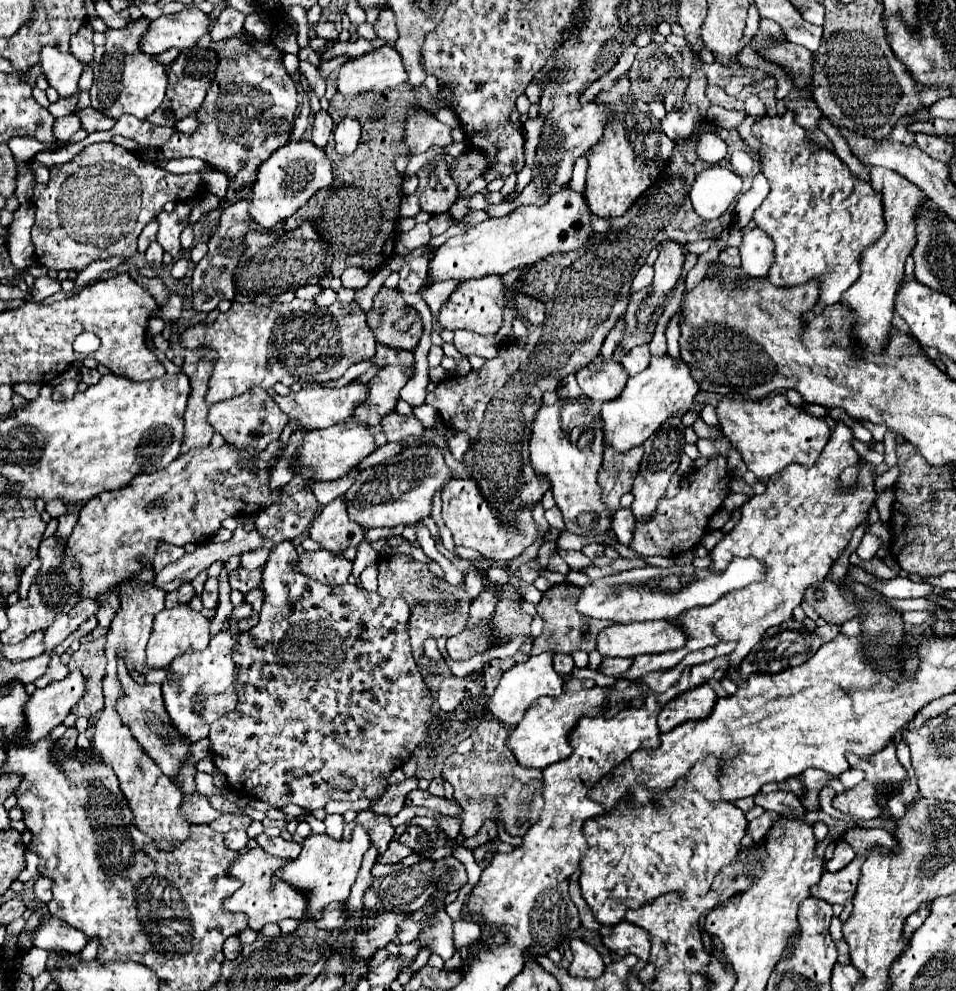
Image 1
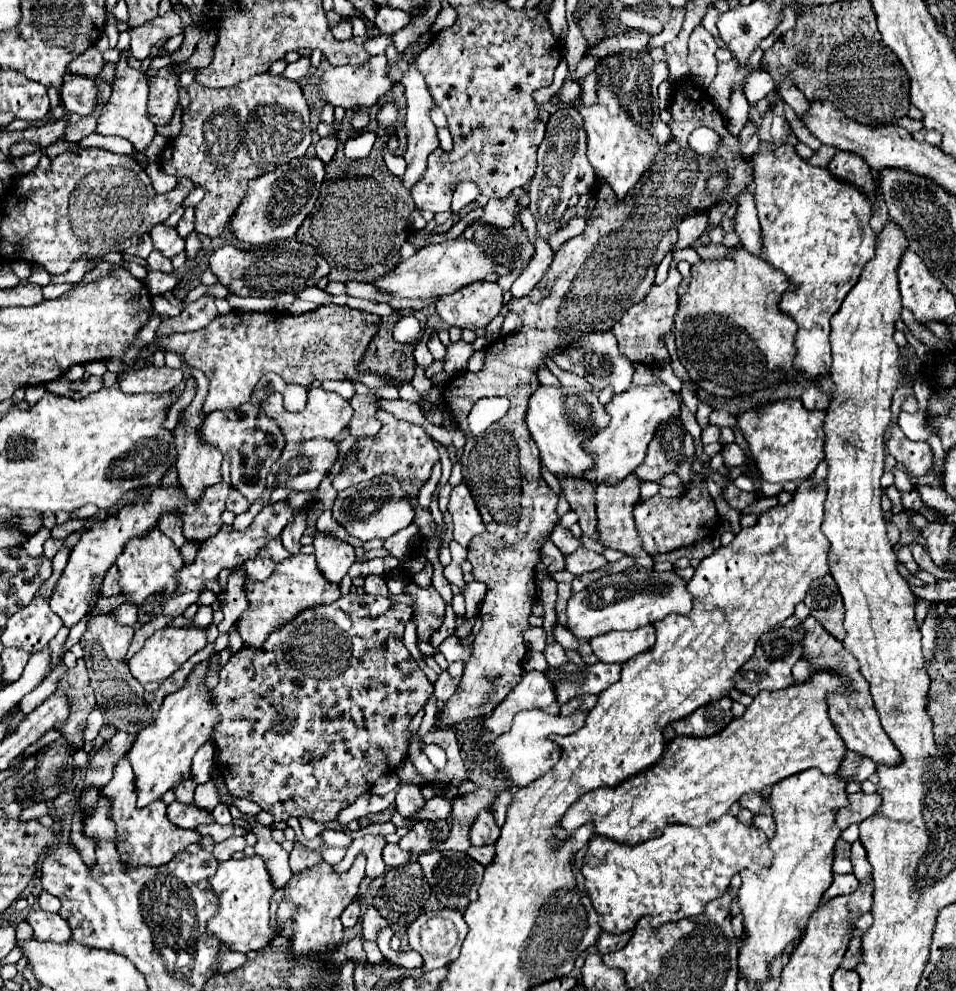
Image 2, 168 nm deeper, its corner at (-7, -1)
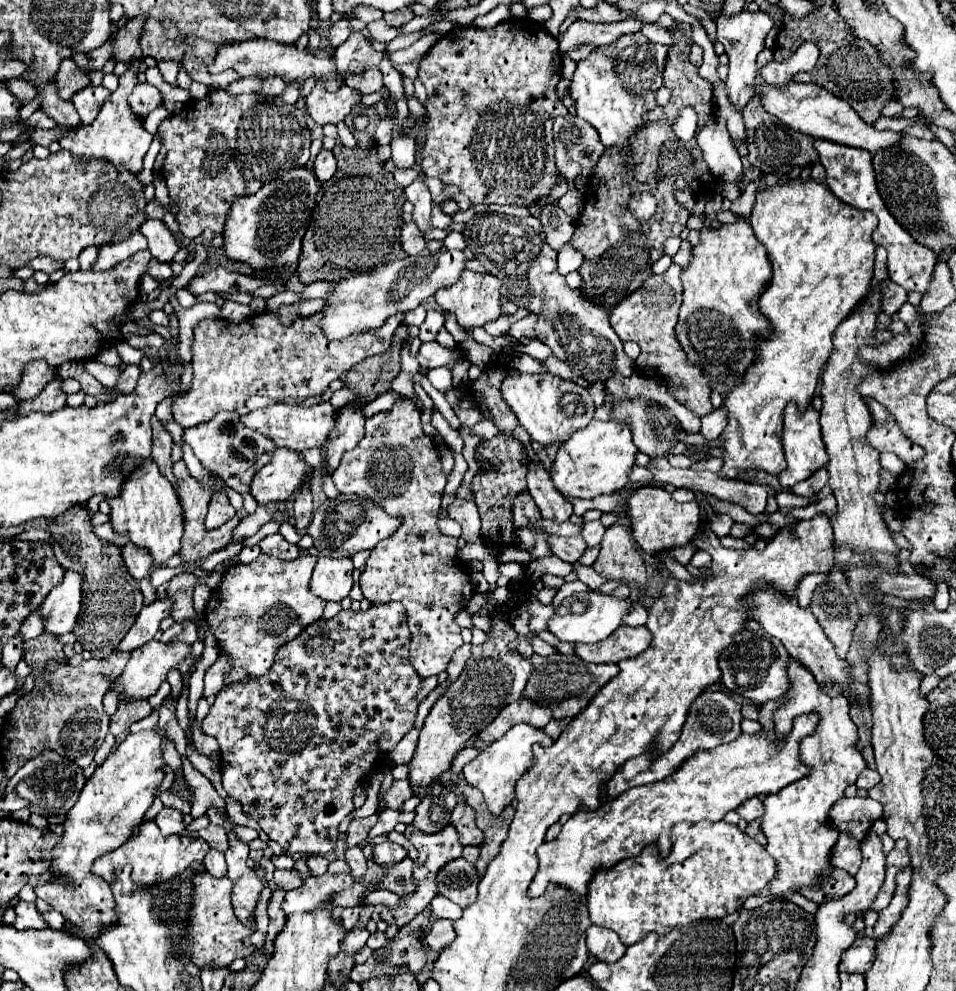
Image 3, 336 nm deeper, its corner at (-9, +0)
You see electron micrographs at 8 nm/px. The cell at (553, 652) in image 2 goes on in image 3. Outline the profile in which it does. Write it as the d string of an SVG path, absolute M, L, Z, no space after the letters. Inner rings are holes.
M530 637L530 645L532 645L532 649L534 649L534 653L536 653L536 655L550 657L550 655L554 655L554 653L556 653L556 651L552 649L552 645L544 643L544 641L542 641L542 639L538 639L538 637Z

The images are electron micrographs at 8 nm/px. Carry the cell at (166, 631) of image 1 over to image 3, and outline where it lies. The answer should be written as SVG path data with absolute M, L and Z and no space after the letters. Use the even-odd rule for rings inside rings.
M150 641L146 643L142 649L136 649L130 653L130 659L124 667L124 671L120 673L118 681L114 683L112 687L112 693L106 693L104 695L104 709L108 715L114 715L114 711L118 709L118 703L122 701L138 701L138 699L148 699L152 697L160 683L166 679L166 673L172 669L172 667L178 667L186 657L190 655L190 647L184 645L184 643L172 643L172 645L166 645L166 643L160 643L160 641Z

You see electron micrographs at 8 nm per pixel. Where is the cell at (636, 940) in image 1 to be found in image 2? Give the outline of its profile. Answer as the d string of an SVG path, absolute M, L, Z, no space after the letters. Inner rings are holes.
M602 932L596 946L600 954L608 954L608 952L616 952L620 948L624 948L630 940L632 932L624 932L624 934L610 934L610 932Z

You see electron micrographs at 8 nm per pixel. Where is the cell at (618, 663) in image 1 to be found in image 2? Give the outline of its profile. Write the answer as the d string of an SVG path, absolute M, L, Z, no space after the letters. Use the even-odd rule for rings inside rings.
M568 662L568 666L560 670L546 670L548 676L556 682L556 698L560 704L568 702L580 694L600 694L610 684L620 678L620 664L596 662L592 666L576 666Z

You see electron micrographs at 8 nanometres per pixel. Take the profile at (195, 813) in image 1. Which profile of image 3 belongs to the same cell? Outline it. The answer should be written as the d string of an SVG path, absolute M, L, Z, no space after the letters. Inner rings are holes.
M162 809L156 815L156 825L160 827L162 835L182 835L184 833L184 825L182 825L182 813L174 811L174 809Z

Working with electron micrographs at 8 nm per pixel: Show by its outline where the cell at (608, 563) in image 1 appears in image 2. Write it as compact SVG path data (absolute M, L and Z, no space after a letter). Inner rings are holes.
M580 548L574 554L566 556L566 570L570 570L576 576L586 574L586 572L594 572L594 570L600 570L600 568L606 568L608 564L610 562L602 554L596 554L592 550L588 550L588 548Z

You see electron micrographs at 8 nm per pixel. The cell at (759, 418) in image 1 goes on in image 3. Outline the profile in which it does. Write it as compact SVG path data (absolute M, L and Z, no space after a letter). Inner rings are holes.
M788 405L784 411L784 453L786 453L788 469L786 473L782 473L782 477L778 477L778 481L786 489L808 479L812 473L816 473L820 467L828 463L828 453L822 441L818 419L820 419L820 413L814 407L808 407L802 415L798 415L794 405Z

